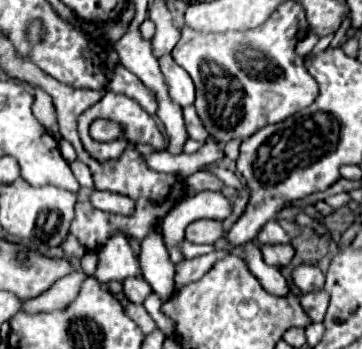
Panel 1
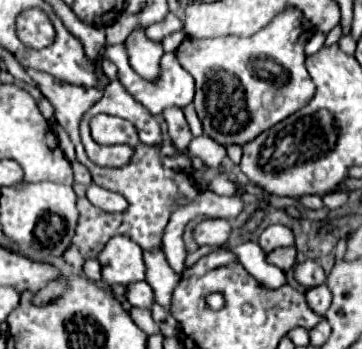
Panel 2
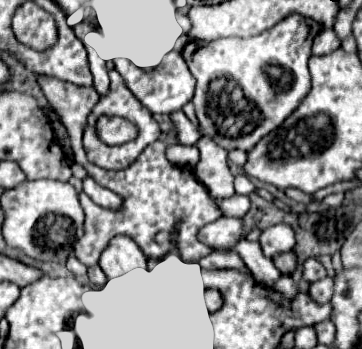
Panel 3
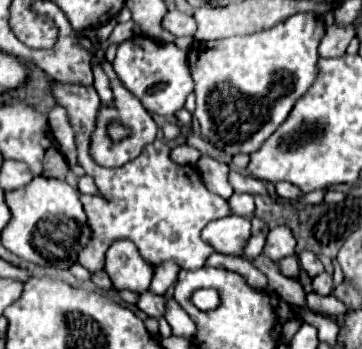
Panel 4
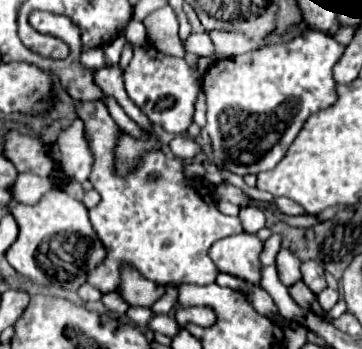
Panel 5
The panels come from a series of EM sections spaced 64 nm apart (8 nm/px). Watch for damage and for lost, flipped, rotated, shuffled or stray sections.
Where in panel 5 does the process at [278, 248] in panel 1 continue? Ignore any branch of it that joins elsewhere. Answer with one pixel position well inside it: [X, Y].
[302, 295]

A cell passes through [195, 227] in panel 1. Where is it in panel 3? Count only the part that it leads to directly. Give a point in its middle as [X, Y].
[224, 234]

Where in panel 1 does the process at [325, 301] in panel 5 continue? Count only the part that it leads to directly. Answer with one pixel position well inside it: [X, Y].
[316, 303]

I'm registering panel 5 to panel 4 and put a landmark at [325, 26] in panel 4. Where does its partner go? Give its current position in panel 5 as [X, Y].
[335, 47]

